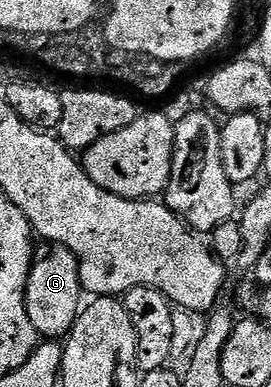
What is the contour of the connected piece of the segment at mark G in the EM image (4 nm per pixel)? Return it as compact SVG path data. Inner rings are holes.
M41 243L36 246L35 253L37 258L29 272L25 288L27 319L31 319L31 327L35 327L38 338L68 338L83 308L81 264L76 255L62 245Z

